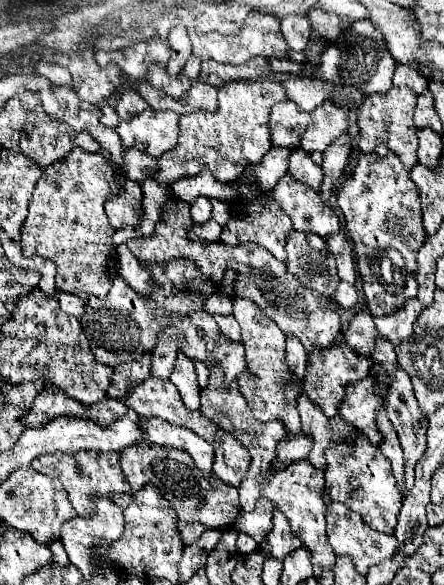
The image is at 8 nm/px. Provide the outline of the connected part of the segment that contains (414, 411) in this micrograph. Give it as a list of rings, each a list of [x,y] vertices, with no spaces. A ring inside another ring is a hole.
[[[375,364],[373,370],[375,370],[375,380],[379,384],[387,386],[387,396],[385,396],[387,398],[387,416],[389,416],[393,428],[397,430],[397,436],[401,440],[401,448],[405,452],[405,482],[407,482],[407,490],[409,490],[409,486],[413,486],[413,482],[415,482],[415,470],[413,468],[427,450],[427,438],[425,438],[427,416],[421,412],[421,408],[413,396],[409,374],[403,368],[395,368],[393,372],[387,372],[381,364]]]

